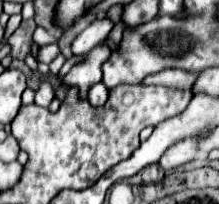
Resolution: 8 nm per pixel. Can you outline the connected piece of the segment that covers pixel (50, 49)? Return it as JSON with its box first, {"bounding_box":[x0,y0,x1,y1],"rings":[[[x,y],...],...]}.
{"bounding_box":[38,45,60,63],"rings":[[[44,45],[44,47],[40,47],[40,51],[38,51],[38,61],[40,61],[40,63],[50,63],[58,53],[60,53],[58,45]]]}

